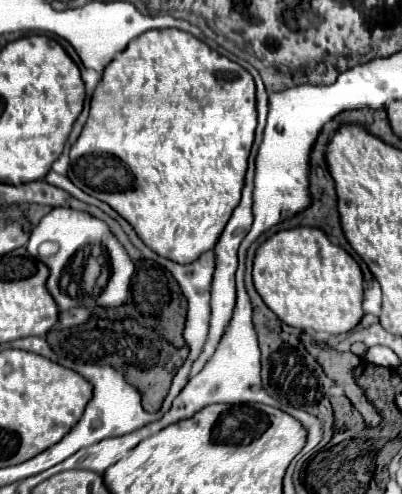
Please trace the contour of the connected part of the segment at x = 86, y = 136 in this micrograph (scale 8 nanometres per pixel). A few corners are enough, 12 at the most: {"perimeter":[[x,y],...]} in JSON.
{"perimeter":[[177,28],[107,64],[67,176],[159,256],[241,200],[253,76]]}

